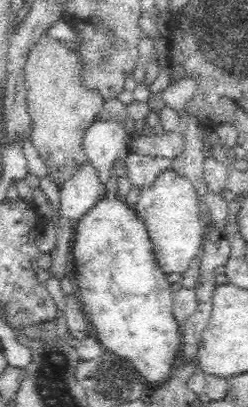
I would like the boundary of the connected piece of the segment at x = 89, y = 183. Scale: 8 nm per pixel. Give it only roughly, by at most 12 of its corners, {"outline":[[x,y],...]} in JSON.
{"outline":[[85,159],[64,181],[60,216],[80,219],[105,195]]}

